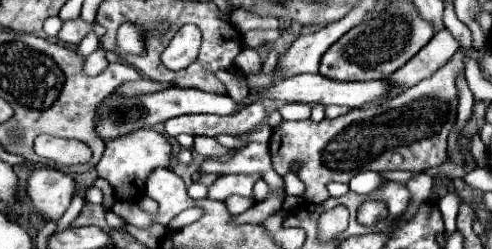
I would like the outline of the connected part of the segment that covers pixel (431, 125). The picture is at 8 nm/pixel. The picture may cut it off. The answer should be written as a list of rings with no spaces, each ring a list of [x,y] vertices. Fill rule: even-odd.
[[[456,52],[452,60],[438,68],[430,78],[404,90],[390,102],[350,110],[346,116],[322,122],[300,120],[282,122],[270,138],[272,168],[280,176],[298,164],[298,178],[306,184],[308,202],[322,204],[328,200],[328,182],[348,182],[364,170],[408,170],[424,172],[446,162],[446,138],[456,120],[456,86],[454,78],[464,70],[462,54]]]

